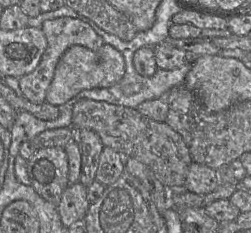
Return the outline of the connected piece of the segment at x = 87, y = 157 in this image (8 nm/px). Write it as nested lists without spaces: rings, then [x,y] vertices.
[[[72,126],[74,141],[81,148],[82,166],[79,177],[80,184],[88,186],[95,180],[100,154],[105,147],[100,137],[93,131]]]

